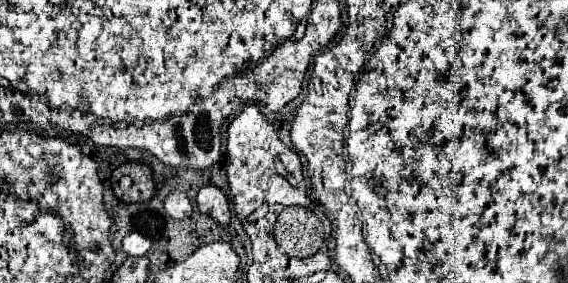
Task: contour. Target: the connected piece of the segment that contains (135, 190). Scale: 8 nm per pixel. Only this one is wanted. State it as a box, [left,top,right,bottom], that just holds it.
[111,163,155,203]

